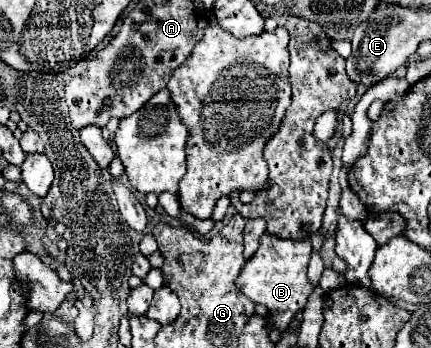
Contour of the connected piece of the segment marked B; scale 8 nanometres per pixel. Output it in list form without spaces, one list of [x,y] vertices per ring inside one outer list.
[[[264,233],[260,237],[260,247],[256,255],[246,261],[236,279],[236,287],[254,303],[264,305],[272,315],[274,327],[280,331],[284,331],[294,319],[294,315],[306,307],[308,295],[314,289],[306,277],[310,253],[312,253],[310,239],[290,241],[290,239],[276,239],[274,235]]]

